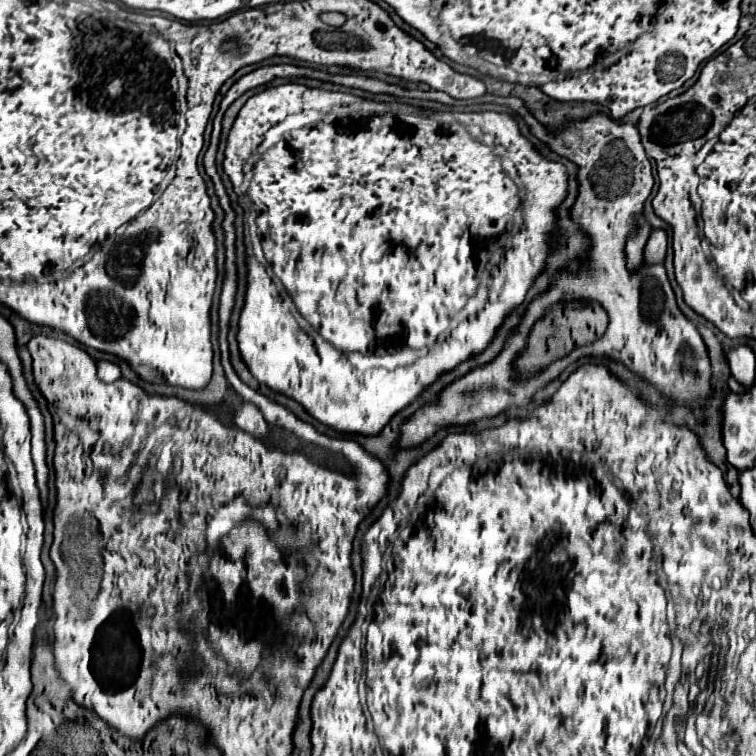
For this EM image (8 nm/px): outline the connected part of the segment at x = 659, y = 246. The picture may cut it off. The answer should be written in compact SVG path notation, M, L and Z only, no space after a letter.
M661 228L651 230L649 240L645 244L645 262L663 262L665 260L665 252L667 252L667 232Z

